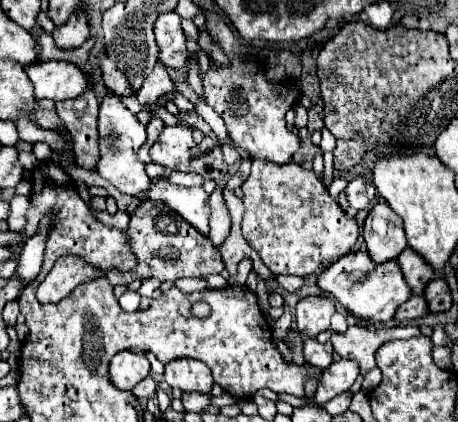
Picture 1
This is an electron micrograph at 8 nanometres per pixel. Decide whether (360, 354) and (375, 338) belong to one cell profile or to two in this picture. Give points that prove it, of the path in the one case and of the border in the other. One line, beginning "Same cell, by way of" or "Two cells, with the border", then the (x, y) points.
Same cell, by way of (363, 344)

